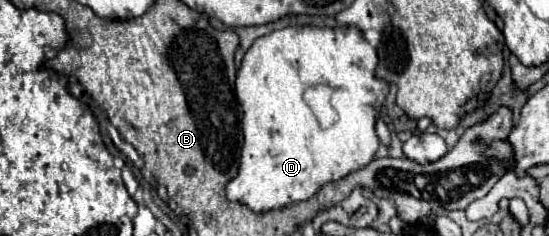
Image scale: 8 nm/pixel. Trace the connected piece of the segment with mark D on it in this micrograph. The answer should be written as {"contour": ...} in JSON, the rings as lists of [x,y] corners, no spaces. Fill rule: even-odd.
{"contour":[[[288,26],[274,30],[248,48],[242,58],[236,76],[236,98],[242,106],[242,158],[238,176],[226,186],[226,198],[230,202],[242,202],[254,212],[282,210],[290,204],[312,198],[324,184],[336,182],[346,174],[368,166],[380,146],[376,136],[376,120],[388,96],[388,84],[374,76],[378,64],[376,50],[364,40],[362,32],[354,26],[336,28],[312,28],[312,26]],[[314,86],[330,86],[334,90],[346,90],[346,102],[340,104],[338,118],[328,128],[322,128],[310,106],[304,102],[304,90]]]}

